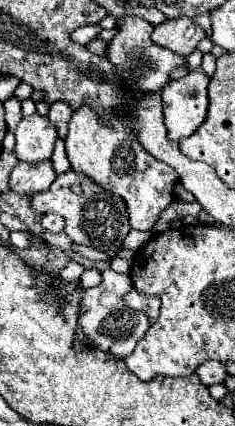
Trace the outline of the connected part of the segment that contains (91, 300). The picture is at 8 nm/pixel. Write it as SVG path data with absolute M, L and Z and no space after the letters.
M105 270L103 280L99 286L85 290L81 298L81 312L79 312L79 322L77 322L77 332L75 332L75 342L73 350L85 350L85 348L95 348L109 352L117 358L129 356L149 328L147 316L143 312L135 312L133 308L127 308L123 296L129 290L128 285L132 285L128 274L120 274L113 270Z

